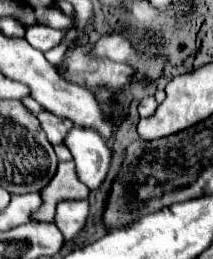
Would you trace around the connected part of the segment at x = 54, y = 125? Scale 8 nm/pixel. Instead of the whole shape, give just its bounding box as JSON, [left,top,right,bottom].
[20,97,74,143]

